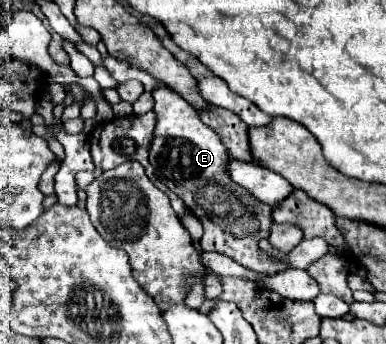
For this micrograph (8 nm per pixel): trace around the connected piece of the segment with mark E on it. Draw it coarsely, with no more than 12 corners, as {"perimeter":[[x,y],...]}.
{"perimeter":[[153,90],[155,176],[203,224],[203,250],[251,272],[271,208],[229,180],[227,148],[177,92]]}

